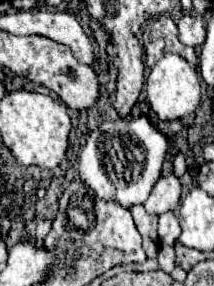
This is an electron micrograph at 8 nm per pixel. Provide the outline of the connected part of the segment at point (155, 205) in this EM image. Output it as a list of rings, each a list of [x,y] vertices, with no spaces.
[[[176,175],[160,177],[160,181],[154,185],[150,197],[144,203],[144,209],[150,215],[160,215],[166,211],[174,211],[180,201],[180,181]]]

